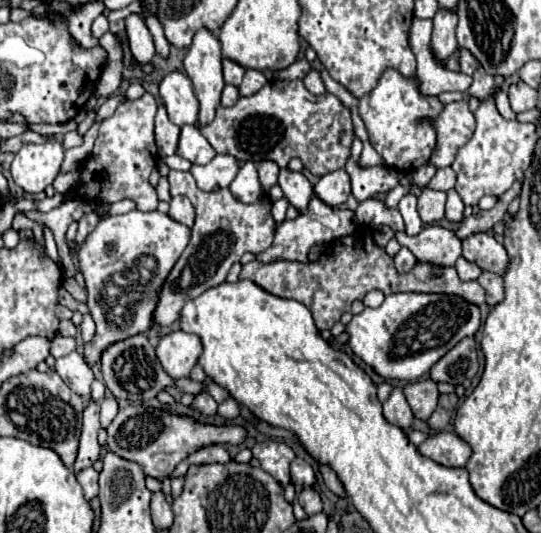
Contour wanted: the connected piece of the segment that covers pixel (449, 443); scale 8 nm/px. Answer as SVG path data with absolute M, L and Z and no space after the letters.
M439 432L419 444L419 452L443 466L465 466L471 458L471 446L455 432Z

